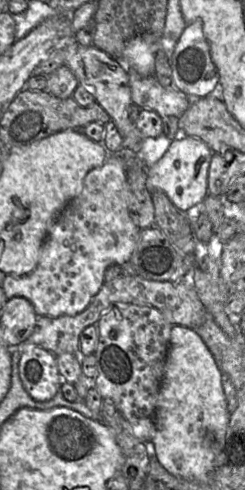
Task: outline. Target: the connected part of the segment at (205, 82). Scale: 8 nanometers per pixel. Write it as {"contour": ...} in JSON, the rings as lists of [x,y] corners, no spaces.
{"contour":[[[201,20],[186,25],[169,63],[173,85],[180,92],[204,98],[215,89],[219,76]]]}

